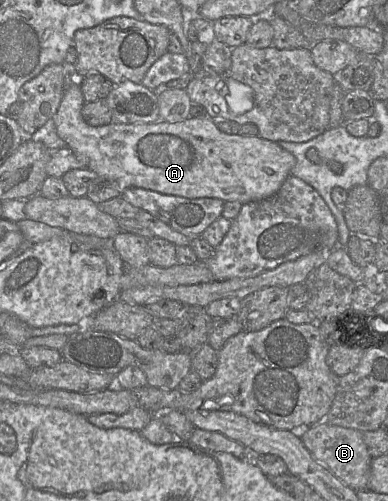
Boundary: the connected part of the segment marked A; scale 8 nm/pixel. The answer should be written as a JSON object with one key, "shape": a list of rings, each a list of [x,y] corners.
{"shape":[[[71,77],[71,81],[67,84],[61,103],[55,115],[53,121],[55,124],[56,132],[58,136],[66,143],[66,146],[70,148],[77,156],[84,158],[86,167],[95,172],[100,178],[106,180],[113,187],[116,187],[121,193],[127,188],[143,188],[152,190],[166,195],[180,196],[189,199],[195,198],[218,198],[224,202],[238,201],[242,204],[257,201],[267,198],[275,194],[284,180],[291,175],[292,168],[295,165],[295,157],[288,151],[281,148],[277,142],[266,140],[258,136],[245,136],[245,135],[228,135],[220,131],[213,119],[210,117],[189,117],[184,121],[169,123],[164,121],[156,121],[151,123],[134,123],[134,124],[122,124],[112,122],[103,126],[90,126],[88,125],[81,114],[83,105],[85,104],[84,97],[80,88],[79,79]]]}

